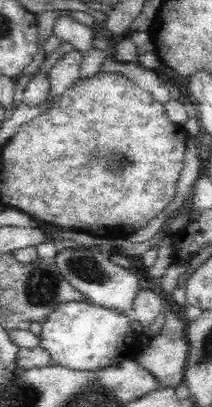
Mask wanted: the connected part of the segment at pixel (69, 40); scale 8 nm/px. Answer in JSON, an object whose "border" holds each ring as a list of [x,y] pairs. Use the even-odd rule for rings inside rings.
{"border":[[[60,16],[54,21],[53,34],[64,42],[66,48],[82,51],[82,54],[94,48],[93,33],[93,28],[84,26],[82,22],[70,16]]]}

